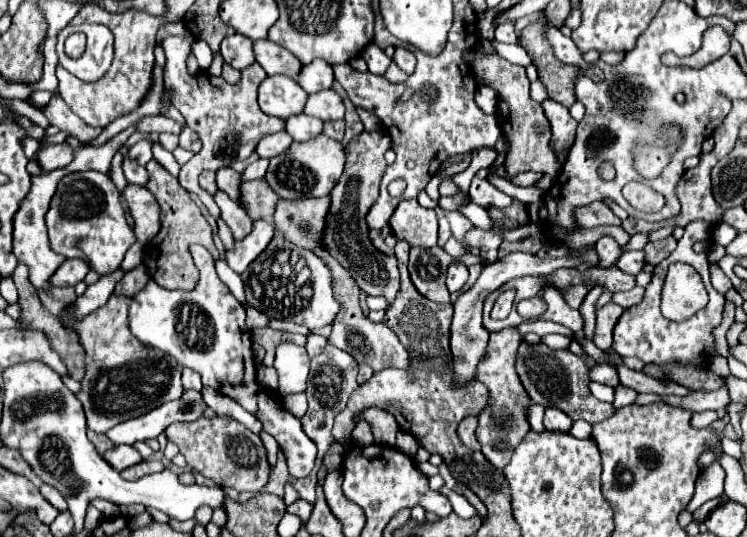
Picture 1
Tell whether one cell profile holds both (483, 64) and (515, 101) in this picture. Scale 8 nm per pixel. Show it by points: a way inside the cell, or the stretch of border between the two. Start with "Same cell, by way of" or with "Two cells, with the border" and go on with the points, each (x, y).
Same cell, by way of (503, 77)

